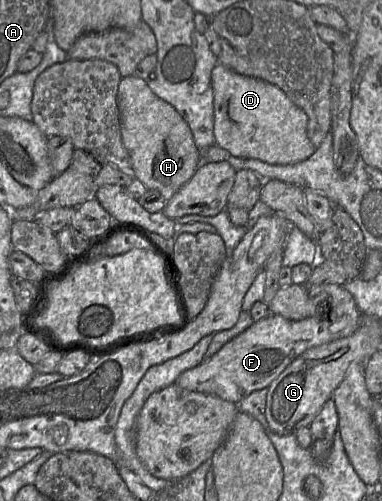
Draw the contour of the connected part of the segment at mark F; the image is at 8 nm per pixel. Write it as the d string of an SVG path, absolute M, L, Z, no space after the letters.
M322 284L308 288L308 295L312 299L321 294L328 294L327 299L332 299L341 305L339 306L341 314L335 321L321 317L329 309L327 301L318 307L316 315L301 320L289 320L281 315L270 313L228 341L212 357L182 372L174 383L180 388L213 394L233 403L241 401L253 391L268 387L295 358L307 349L347 337L360 326L362 312L352 294L343 285Z

